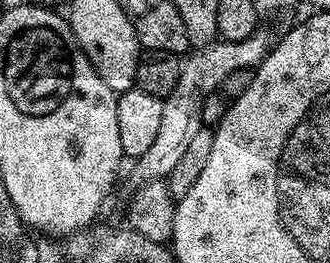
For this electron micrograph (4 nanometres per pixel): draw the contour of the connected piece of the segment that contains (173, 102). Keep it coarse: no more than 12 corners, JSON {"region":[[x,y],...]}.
{"region":[[271,38],[214,40],[181,63],[133,184],[168,179],[203,129],[203,100],[257,67]]}

